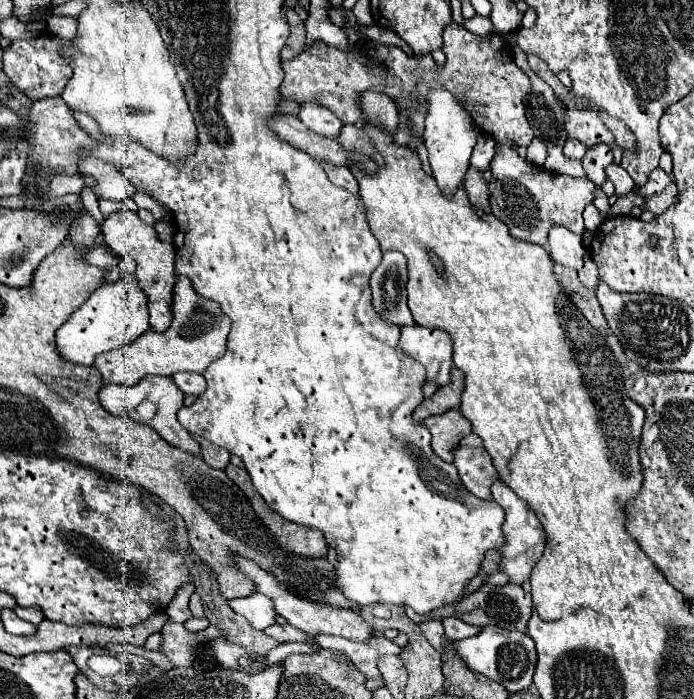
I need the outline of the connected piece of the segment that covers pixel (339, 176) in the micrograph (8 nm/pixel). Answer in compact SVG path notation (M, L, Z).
M319 161L319 163L323 165L323 169L325 169L325 173L327 173L327 177L329 177L329 181L331 181L333 185L343 187L343 189L347 189L349 193L357 195L359 185L357 185L357 179L353 177L353 173L351 173L349 167L335 167L335 165L327 165L327 163L323 163L323 161Z

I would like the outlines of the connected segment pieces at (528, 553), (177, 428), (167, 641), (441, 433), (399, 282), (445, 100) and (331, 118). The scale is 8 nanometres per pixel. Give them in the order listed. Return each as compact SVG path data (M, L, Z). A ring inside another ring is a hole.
M497 479L491 485L491 495L505 509L505 523L503 523L505 545L499 549L503 555L501 571L511 577L511 583L521 585L523 581L529 579L533 565L541 559L541 553L545 549L545 531L543 531L543 525L539 523L535 511L521 497L517 497L507 485L503 485L503 481Z
M147 375L137 385L131 385L131 387L109 383L99 391L99 401L103 403L103 407L109 413L119 415L119 417L127 415L137 423L145 423L145 425L153 427L167 443L171 443L183 451L199 455L199 443L177 421L177 411L183 407L183 397L185 395L177 389L177 385L171 381L171 377L159 377L159 375Z
M167 621L161 629L161 635L163 647L159 647L159 651L165 653L175 667L188 667L196 658L194 647L196 642L203 643L207 639L219 637L221 629L209 625L199 633L188 633L183 624Z
M451 409L451 411L445 411L443 415L427 417L423 425L433 435L431 449L447 463L453 461L453 451L459 447L459 441L471 433L471 425L459 409Z
M383 251L379 267L371 275L373 307L395 325L415 323L407 307L407 259L399 251Z
M431 85L429 111L425 117L425 147L429 151L433 177L445 197L453 197L455 191L463 185L477 135L479 135L479 127L473 123L471 115L463 109L463 105L459 105L459 101L441 85Z
M303 103L299 119L303 121L307 129L325 137L337 137L343 127L341 119L337 119L329 109L315 105L315 103Z

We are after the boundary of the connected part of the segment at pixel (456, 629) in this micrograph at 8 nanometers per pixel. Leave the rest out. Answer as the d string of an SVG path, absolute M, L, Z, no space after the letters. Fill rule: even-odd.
M455 617L443 619L441 623L445 627L447 639L453 639L453 641L461 641L461 639L467 639L467 637L475 637L481 631L481 629L475 629L475 625L467 625L465 621L459 621Z

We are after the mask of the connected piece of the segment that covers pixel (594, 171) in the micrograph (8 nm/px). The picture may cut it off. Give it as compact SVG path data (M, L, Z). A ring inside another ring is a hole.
M596 145L590 148L582 158L583 169L587 173L587 177L595 183L595 185L603 185L605 177L605 167L609 163L613 163L613 153L607 145Z

